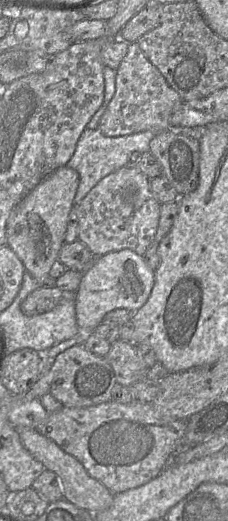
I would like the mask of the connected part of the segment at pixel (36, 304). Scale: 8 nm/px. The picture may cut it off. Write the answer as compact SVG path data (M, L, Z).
M42 285L32 291L21 303L21 310L27 316L34 316L51 310L62 301L75 301L76 293L55 285Z

